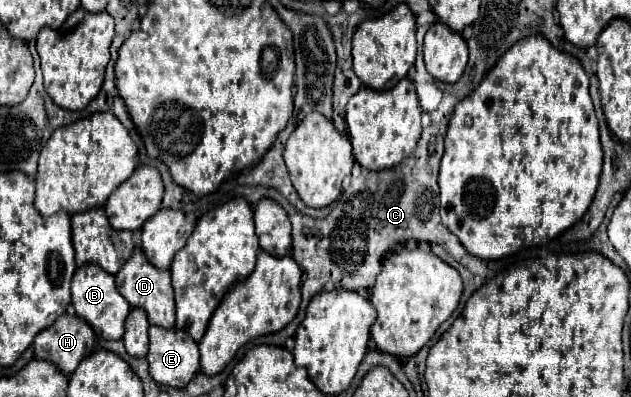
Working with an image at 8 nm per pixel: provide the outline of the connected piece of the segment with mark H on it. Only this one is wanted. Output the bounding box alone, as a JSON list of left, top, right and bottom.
[34,314,94,376]

